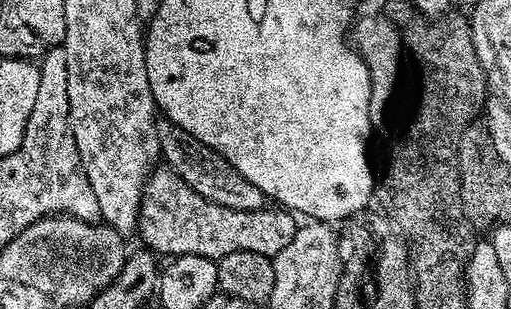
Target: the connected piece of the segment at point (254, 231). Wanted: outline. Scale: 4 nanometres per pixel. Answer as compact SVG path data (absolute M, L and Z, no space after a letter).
M155 168L151 170L146 190L142 193L137 233L142 234L146 241L143 243L158 256L204 256L217 260L228 256L228 252L276 255L291 243L299 225L299 219L285 208L233 210L212 204L204 200L200 192L192 192L174 170Z

